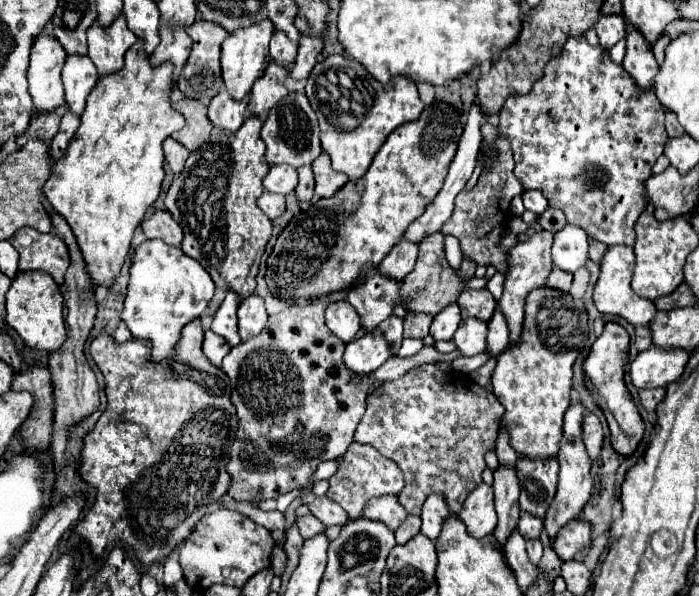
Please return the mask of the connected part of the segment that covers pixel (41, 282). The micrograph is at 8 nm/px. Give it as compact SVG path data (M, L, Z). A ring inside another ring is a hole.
M19 272L7 292L7 324L17 330L21 340L35 350L53 352L65 342L65 318L63 318L63 296L53 278L45 272Z

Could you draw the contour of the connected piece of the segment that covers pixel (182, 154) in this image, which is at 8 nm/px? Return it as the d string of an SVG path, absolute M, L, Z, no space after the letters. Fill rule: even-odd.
M167 138L165 142L163 142L163 150L165 150L165 162L169 164L169 168L177 174L177 172L181 172L183 170L183 166L185 166L185 160L189 158L189 150L181 144L181 142L177 142L177 140L173 140L173 138Z

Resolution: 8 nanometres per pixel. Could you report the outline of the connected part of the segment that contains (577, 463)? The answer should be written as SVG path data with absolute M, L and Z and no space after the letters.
M577 402L577 404L571 404L569 410L565 412L565 426L563 426L563 438L561 438L561 450L557 454L557 462L559 462L559 486L557 486L557 494L547 510L547 516L545 516L545 530L547 530L547 536L549 540L553 540L553 536L557 536L557 532L561 528L565 528L565 524L569 524L569 520L575 520L583 506L589 502L591 498L591 492L593 492L593 478L589 474L589 468L591 468L591 460L589 460L589 454L585 452L585 446L583 446L583 436L581 436L581 420L585 418L587 414L587 408Z

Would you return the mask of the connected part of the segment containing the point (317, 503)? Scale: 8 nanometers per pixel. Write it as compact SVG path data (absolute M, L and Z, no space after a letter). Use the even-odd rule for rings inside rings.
M311 488L303 492L303 502L311 506L311 514L315 514L325 526L345 526L349 522L349 516L345 516L345 510L337 502L327 496L313 496Z

